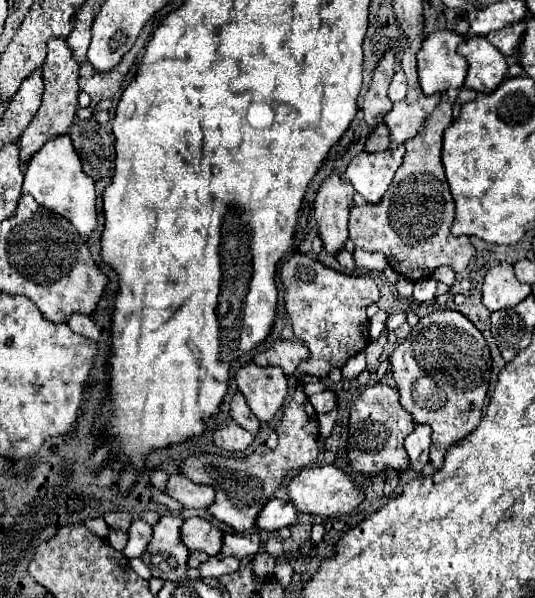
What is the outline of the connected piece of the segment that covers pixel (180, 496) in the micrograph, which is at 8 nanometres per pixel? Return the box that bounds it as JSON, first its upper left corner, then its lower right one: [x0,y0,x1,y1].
[166,474,214,508]

